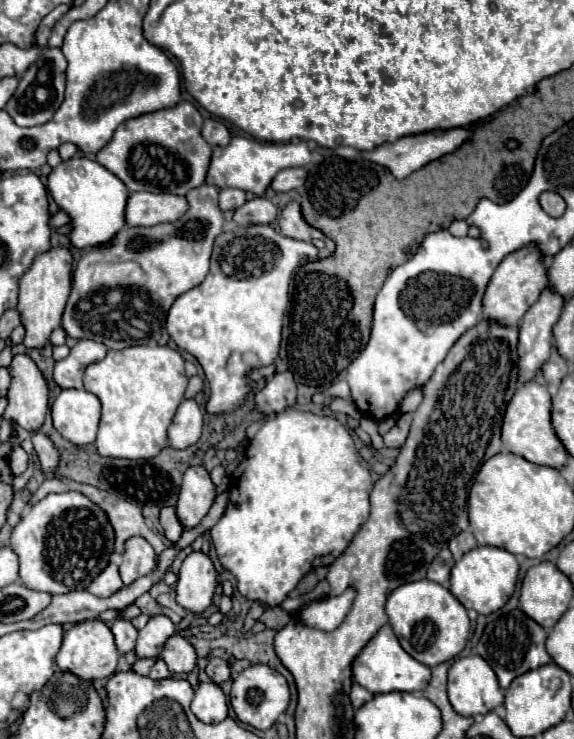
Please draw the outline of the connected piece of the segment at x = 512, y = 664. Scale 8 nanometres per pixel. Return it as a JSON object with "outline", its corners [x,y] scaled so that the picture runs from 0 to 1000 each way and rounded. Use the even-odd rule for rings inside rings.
{"outline":[[[899,823],[892,828],[871,831],[864,839],[847,844],[840,863],[829,871],[829,880],[864,909],[871,931],[885,931],[899,915],[906,915],[920,907],[934,907],[958,896],[948,869],[951,869],[948,850],[941,844],[934,844],[927,836],[920,836],[906,823]]]}

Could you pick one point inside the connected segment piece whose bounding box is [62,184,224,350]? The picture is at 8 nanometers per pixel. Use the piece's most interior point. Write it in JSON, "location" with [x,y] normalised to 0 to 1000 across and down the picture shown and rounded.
{"location":[211,396]}

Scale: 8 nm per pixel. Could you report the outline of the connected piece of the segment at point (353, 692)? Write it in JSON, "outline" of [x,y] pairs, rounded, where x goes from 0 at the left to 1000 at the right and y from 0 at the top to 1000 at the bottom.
{"outline":[[[613,926],[613,931],[610,931],[610,950],[613,950],[613,958],[617,961],[624,961],[631,953],[638,953],[645,945],[648,945],[652,939],[648,936],[641,936],[638,931],[631,931],[627,926]]]}

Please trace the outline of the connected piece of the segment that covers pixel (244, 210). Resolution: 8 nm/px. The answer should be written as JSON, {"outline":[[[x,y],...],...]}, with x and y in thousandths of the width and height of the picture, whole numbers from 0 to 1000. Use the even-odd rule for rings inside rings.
{"outline":[[[439,268],[408,284],[411,303],[474,303],[484,295],[484,281],[463,268]]]}

